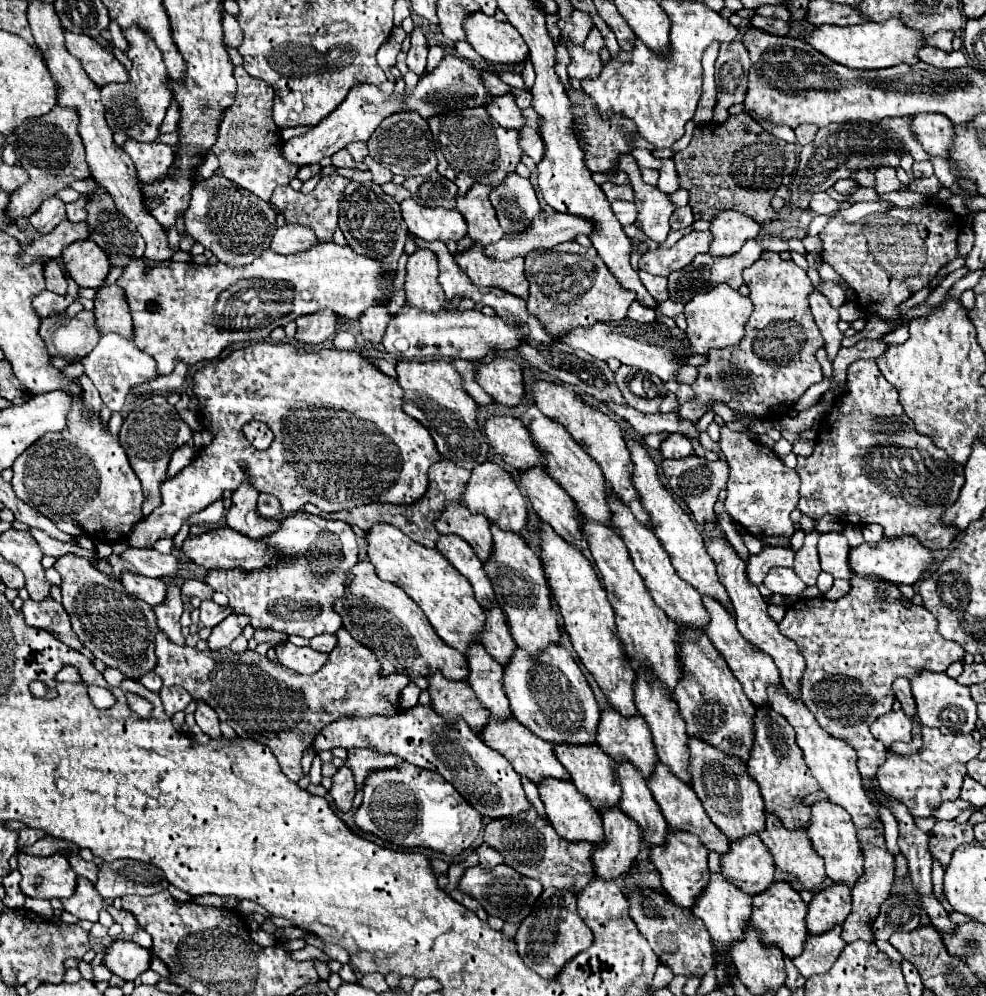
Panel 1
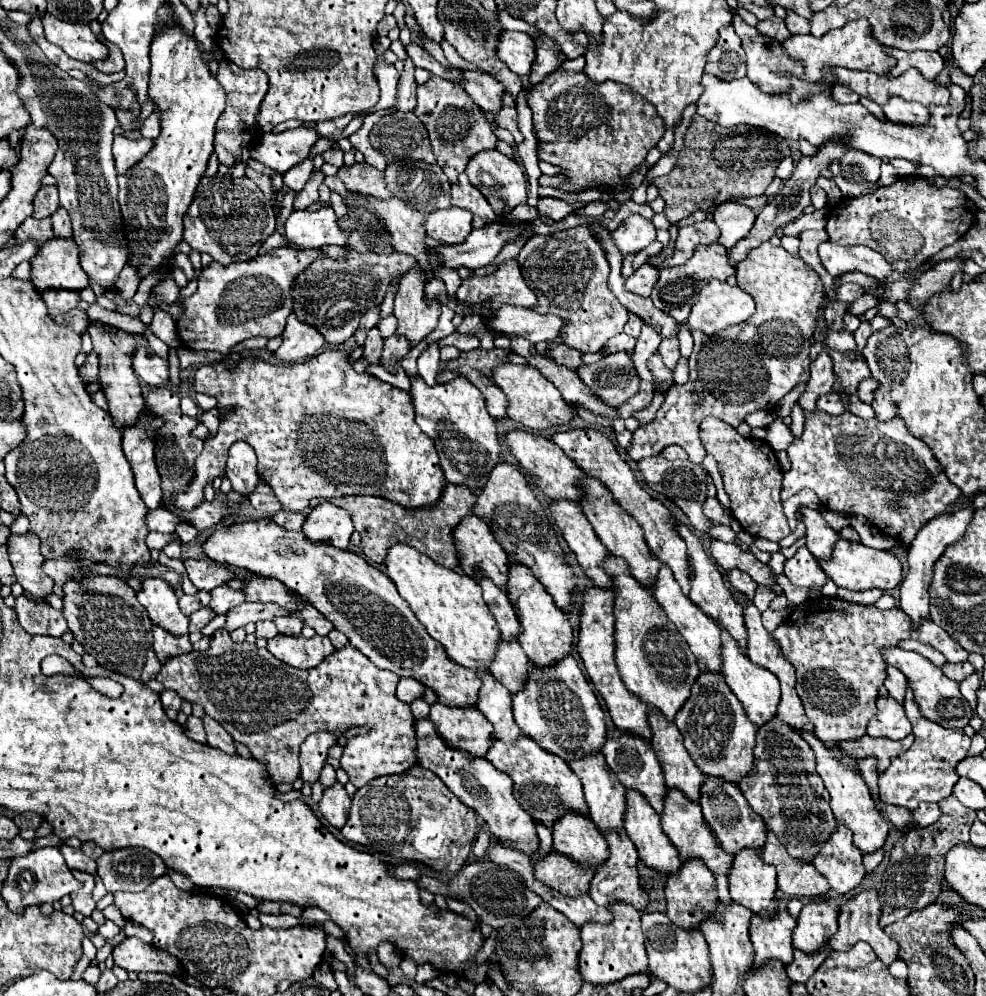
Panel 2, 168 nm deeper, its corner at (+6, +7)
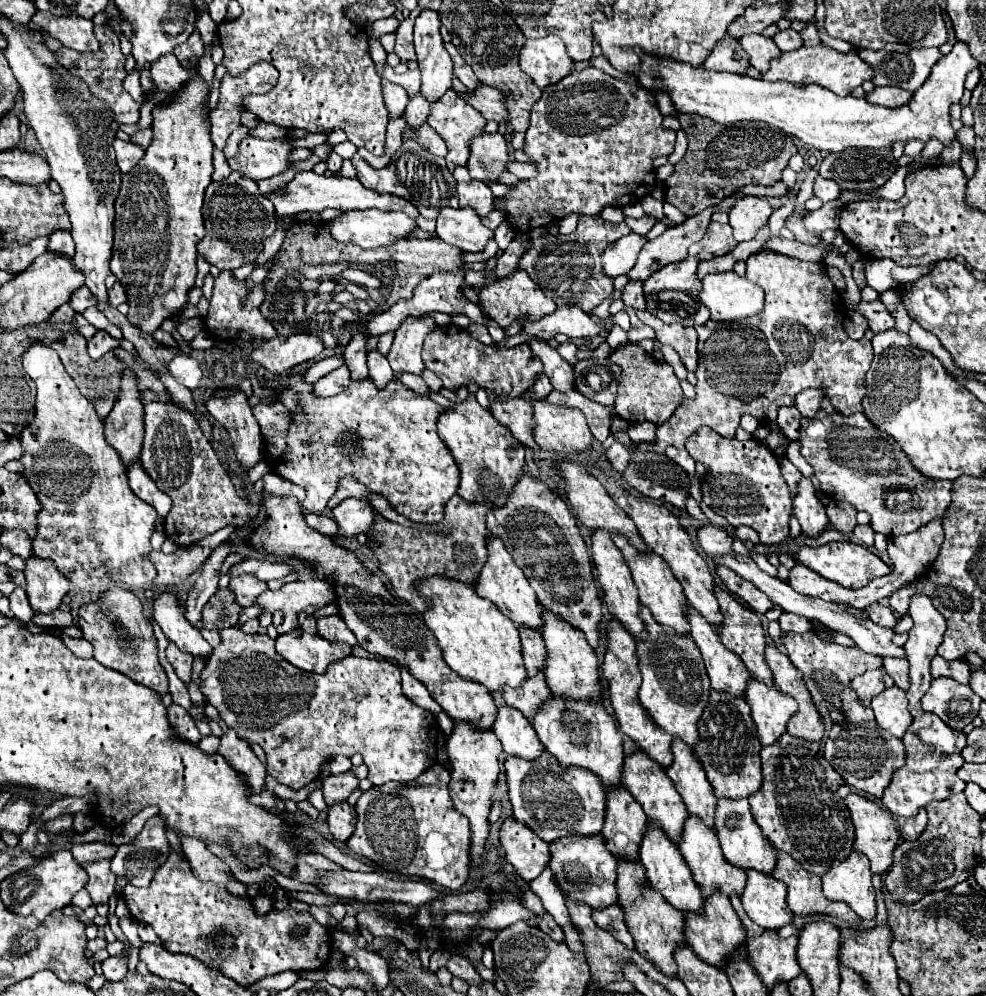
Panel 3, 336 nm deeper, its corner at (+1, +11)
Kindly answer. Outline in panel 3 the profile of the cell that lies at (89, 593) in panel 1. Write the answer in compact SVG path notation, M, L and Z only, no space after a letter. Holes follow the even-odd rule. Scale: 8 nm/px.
M111 589L103 593L99 601L83 605L79 609L79 627L83 631L83 639L93 645L93 657L105 667L119 671L135 683L157 691L159 697L169 693L167 675L157 661L157 641L153 635L153 627L143 615L141 601L131 591Z

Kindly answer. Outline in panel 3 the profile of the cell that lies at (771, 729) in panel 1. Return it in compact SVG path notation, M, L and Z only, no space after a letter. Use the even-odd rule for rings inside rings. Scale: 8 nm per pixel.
M787 733L775 745L769 745L761 751L761 761L763 761L763 785L755 795L749 797L755 823L761 827L763 837L777 851L789 853L809 873L825 875L829 867L835 867L837 863L841 863L841 859L849 857L849 851L853 851L853 839L855 839L853 823L849 819L849 809L845 807L845 801L837 795L839 787L845 785L845 781L823 759L821 747L817 743L811 743L807 739L797 739Z

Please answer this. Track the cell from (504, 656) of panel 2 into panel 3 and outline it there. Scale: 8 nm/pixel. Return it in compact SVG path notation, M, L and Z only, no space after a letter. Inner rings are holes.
M537 675L527 679L519 689L511 689L505 687L503 689L503 699L509 707L519 709L529 721L533 721L533 715L537 713L537 707L541 707L541 703L545 703L545 699L549 699L549 687L545 683L545 675Z

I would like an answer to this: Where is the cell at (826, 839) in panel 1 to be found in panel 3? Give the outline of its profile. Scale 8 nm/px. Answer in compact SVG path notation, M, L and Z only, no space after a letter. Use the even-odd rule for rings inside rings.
M853 851L849 859L823 875L823 891L829 901L847 903L861 919L875 919L875 889L871 885L869 859Z

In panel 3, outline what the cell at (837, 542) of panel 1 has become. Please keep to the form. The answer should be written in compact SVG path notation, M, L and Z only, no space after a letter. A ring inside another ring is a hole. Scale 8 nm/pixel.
M803 477L797 483L793 507L795 507L793 511L795 511L795 517L799 519L799 525L801 525L805 537L819 537L827 529L829 519L827 519L825 507L821 505L821 501L815 495L815 487L813 487L811 479Z

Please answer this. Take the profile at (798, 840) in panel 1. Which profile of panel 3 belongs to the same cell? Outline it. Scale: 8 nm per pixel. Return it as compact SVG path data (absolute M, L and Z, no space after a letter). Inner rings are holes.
M779 853L773 877L787 885L787 905L795 915L829 915L847 923L859 923L859 917L845 903L831 903L821 891L821 877L805 871L791 855Z

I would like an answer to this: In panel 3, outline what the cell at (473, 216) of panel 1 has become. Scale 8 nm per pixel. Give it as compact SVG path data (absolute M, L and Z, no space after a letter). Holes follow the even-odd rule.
M457 167L453 177L457 181L457 195L461 207L473 207L479 213L479 217L485 217L489 211L493 211L495 197L487 183L471 179L467 167Z

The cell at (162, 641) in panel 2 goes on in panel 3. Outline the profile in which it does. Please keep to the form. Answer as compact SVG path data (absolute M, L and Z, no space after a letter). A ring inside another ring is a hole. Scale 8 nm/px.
M169 643L169 647L167 647L167 659L169 659L169 663L173 665L177 677L179 677L185 685L189 685L189 681L191 681L191 663L193 663L193 657L191 657L191 655L185 655L185 653L179 651L173 643Z

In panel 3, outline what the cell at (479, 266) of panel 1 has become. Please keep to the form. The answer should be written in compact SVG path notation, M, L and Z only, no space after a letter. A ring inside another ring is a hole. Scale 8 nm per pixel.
M515 271L511 277L497 279L495 283L483 287L479 299L481 299L481 305L485 307L485 311L489 313L489 317L493 321L497 321L499 327L503 327L503 329L509 327L513 321L519 321L521 325L525 319L537 321L543 315L553 313L557 309L557 305L549 297L545 297L545 293L531 281L531 277L525 271Z

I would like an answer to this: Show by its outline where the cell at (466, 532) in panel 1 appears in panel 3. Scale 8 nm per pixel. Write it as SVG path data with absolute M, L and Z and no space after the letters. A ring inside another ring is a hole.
M489 537L487 541L487 549L489 549L489 561L483 567L479 581L475 583L475 591L479 597L489 599L497 605L497 609L507 615L515 627L525 627L525 629L533 629L533 631L541 631L543 627L543 607L537 601L537 595L533 591L533 587L529 585L529 581L525 579L523 571L513 563L511 555L505 551L501 539L493 539Z

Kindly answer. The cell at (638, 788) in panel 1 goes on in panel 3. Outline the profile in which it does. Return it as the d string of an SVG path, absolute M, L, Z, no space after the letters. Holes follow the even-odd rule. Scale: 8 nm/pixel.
M651 823L647 827L647 835L643 837L639 855L641 855L641 863L645 867L649 885L653 885L653 889L659 891L667 899L667 903L671 903L671 907L675 907L683 913L703 913L705 897L701 895L701 887L697 887L697 883L693 881L691 871L689 871L687 863L683 861L679 849L673 845L673 841L669 841L669 837L663 831L655 829Z

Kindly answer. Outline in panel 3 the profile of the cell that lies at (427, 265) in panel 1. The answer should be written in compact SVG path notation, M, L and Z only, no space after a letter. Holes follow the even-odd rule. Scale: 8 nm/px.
M409 317L401 323L401 327L395 331L395 341L391 347L391 353L387 355L389 365L393 369L393 379L401 373L413 373L421 375L425 365L421 359L421 349L425 337L437 327L437 323L431 317Z

